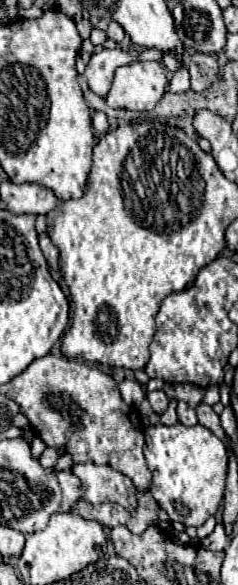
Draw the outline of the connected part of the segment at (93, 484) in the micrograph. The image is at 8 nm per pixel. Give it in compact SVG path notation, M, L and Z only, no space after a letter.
M93 462L75 464L73 474L77 474L85 482L85 500L91 504L101 502L101 498L113 500L119 506L123 506L127 512L137 510L137 490L129 476L123 472L111 468L111 466L99 466Z

